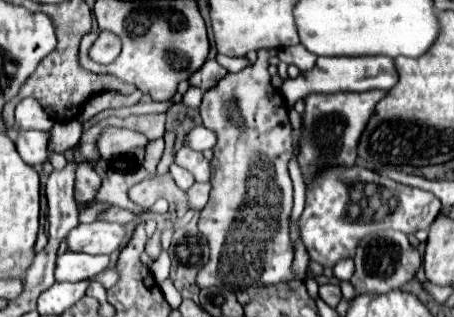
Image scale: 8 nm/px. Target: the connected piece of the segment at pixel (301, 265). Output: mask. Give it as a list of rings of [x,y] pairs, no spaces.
[[[299,241],[299,243],[297,243],[297,251],[295,251],[295,261],[293,261],[293,273],[295,273],[295,279],[303,281],[303,277],[307,275],[307,265],[309,265],[309,255],[307,255],[303,243]]]

